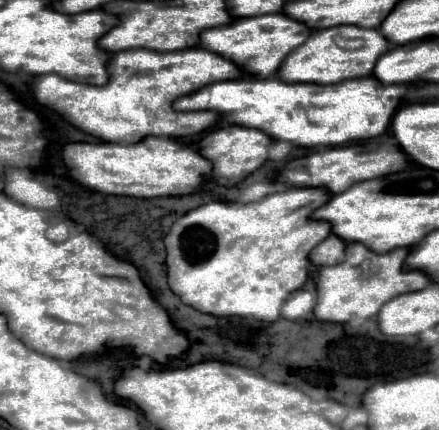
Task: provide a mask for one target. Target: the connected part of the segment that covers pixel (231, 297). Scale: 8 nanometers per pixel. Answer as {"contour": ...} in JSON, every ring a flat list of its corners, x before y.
{"contour":[[290,188,266,196,254,204,212,200,196,210,180,216,164,238,168,284,184,304,214,316,252,316,264,322,274,322,290,292,298,290,308,280,310,250,330,236,326,222,314,222,310,214,330,200,324,188]]}

